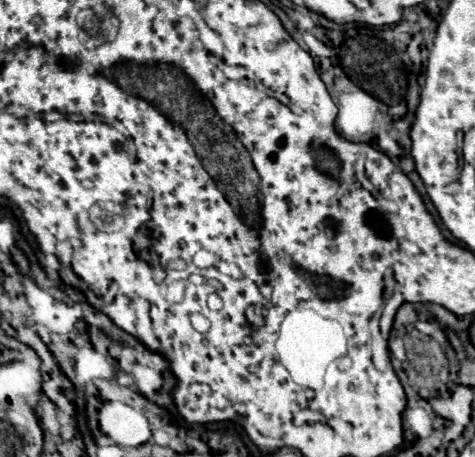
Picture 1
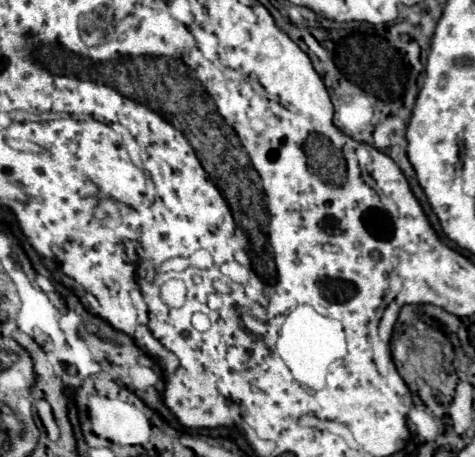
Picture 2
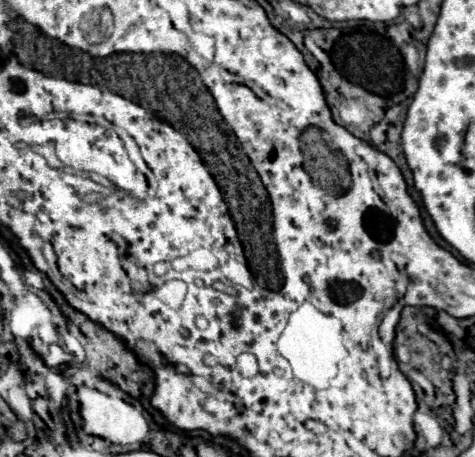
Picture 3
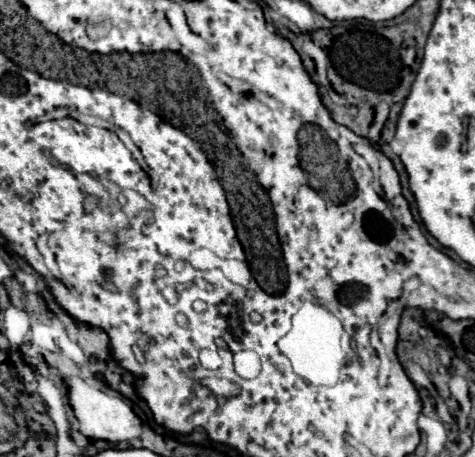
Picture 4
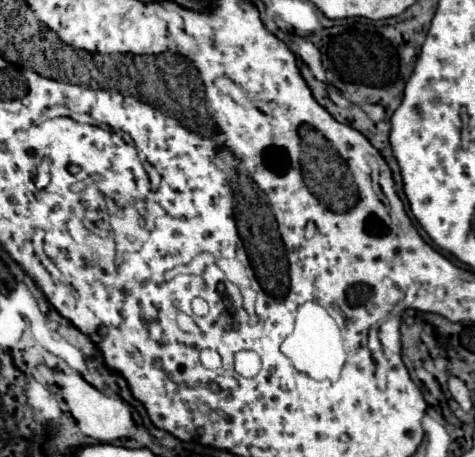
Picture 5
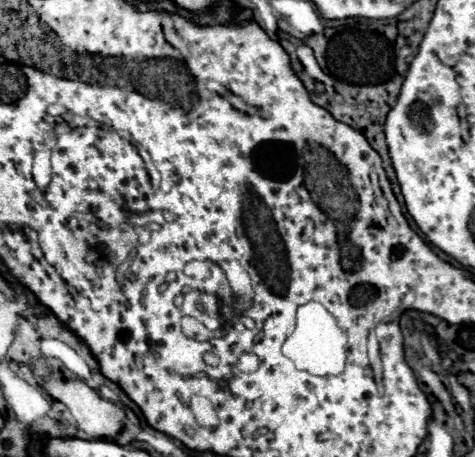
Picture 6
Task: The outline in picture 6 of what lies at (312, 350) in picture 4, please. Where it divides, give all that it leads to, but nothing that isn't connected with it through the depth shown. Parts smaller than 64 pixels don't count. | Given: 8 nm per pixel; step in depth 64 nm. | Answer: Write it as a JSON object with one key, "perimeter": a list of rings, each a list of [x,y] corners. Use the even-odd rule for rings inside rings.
{"perimeter":[[[306,302],[296,308],[296,324],[294,332],[286,338],[281,348],[280,356],[286,356],[288,360],[294,362],[296,370],[308,372],[312,376],[338,376],[346,368],[348,360],[347,349],[349,334],[339,327],[339,321],[336,316],[324,304],[320,302]]]}

